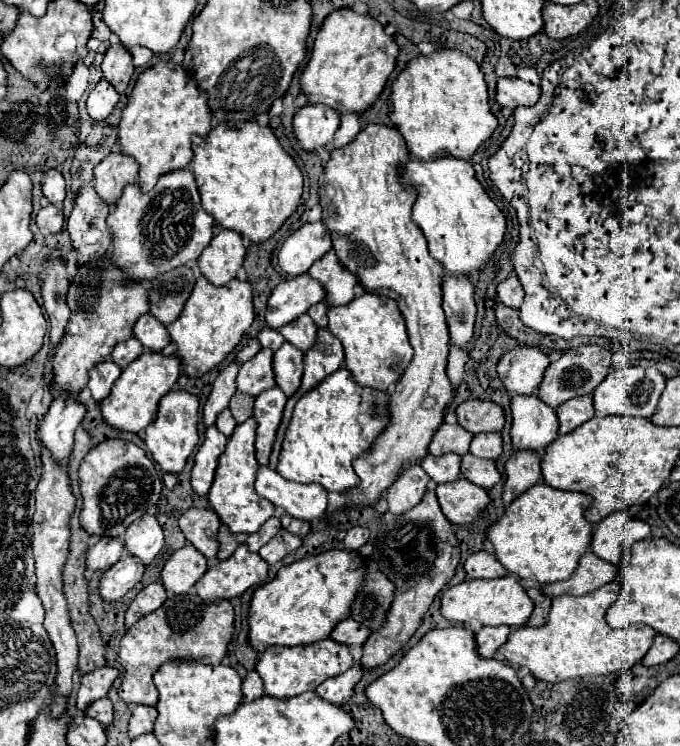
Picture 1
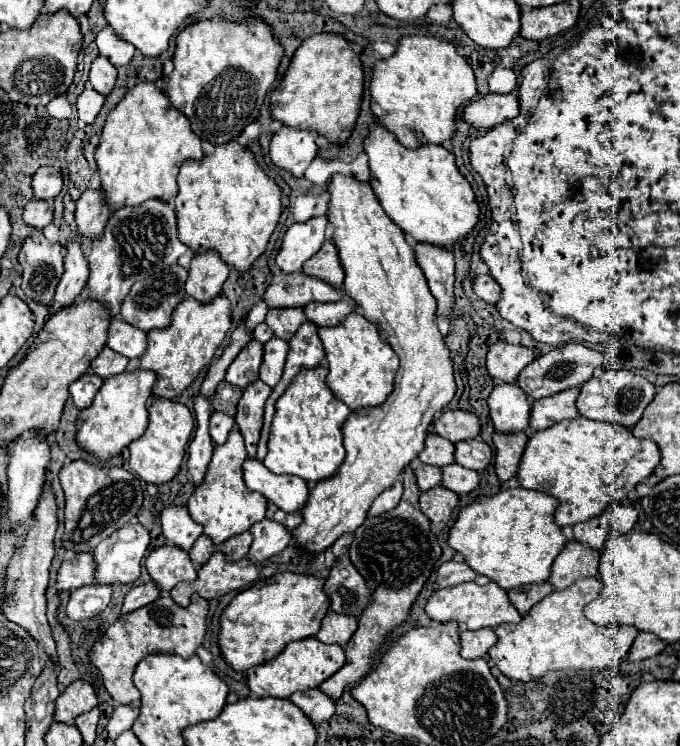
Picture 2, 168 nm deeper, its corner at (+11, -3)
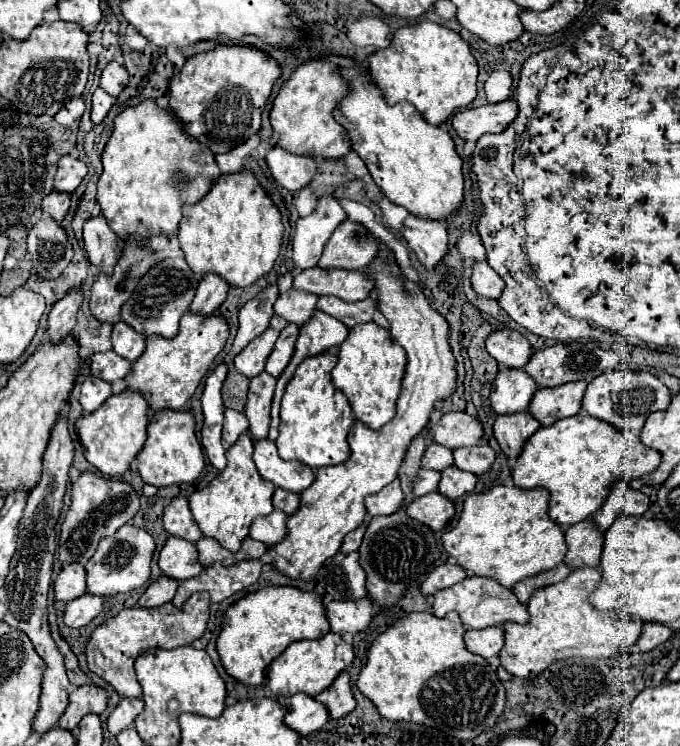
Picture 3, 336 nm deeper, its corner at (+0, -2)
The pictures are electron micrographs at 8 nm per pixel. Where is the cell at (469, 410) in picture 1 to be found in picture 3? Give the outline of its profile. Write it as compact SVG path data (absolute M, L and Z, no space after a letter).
M447 413L437 425L433 425L433 441L449 449L477 445L481 437L483 427L479 419L467 413Z

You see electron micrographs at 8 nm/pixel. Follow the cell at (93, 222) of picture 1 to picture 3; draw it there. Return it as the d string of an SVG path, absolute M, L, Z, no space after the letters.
M71 289L63 299L59 299L53 305L45 329L45 337L49 343L55 345L73 333L77 325L77 311L81 307L81 301L83 301L81 289Z

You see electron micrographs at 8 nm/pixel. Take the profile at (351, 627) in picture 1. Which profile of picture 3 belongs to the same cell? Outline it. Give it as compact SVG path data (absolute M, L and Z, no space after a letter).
M363 597L357 601L329 601L327 603L327 619L331 623L331 631L339 635L355 635L363 631L373 617L371 597Z

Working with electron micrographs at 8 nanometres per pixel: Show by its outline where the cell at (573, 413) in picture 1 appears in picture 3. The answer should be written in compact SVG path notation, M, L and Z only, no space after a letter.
M585 381L565 383L563 387L553 387L553 389L539 387L529 403L529 413L541 425L551 425L563 417L577 415L581 411L585 389L587 389Z

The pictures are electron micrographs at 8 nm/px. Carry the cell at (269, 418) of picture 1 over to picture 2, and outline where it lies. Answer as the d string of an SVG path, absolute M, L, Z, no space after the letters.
M256 380L248 388L244 388L244 394L238 402L238 412L234 420L244 436L246 452L250 458L256 456L256 444L260 440L262 414L264 414L264 404L268 396L270 396L270 388L262 380Z

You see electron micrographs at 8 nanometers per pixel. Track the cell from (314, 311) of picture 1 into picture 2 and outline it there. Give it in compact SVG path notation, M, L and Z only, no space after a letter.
M328 302L328 304L308 304L304 306L306 320L316 326L336 326L340 320L356 308L354 302Z

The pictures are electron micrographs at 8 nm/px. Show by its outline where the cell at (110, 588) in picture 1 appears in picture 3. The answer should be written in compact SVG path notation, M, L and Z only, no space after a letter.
M85 593L67 603L67 607L63 611L63 621L67 627L83 627L93 617L97 617L101 613L101 609L103 609L103 597Z

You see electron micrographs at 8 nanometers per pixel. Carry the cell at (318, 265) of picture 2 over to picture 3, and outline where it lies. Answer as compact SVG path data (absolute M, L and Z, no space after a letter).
M345 219L323 249L319 267L365 269L377 255L377 239L361 223Z

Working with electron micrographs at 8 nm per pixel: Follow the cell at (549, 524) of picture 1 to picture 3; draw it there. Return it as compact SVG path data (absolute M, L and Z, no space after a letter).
M497 485L485 493L467 495L457 525L441 537L443 549L469 575L493 577L495 581L499 581L499 585L511 589L517 581L521 581L525 577L533 577L541 571L547 571L547 569L555 567L557 563L561 563L565 557L567 545L565 545L563 531L559 529L557 523L553 523L549 519L547 505L549 505L549 493L545 489L519 489L519 487Z

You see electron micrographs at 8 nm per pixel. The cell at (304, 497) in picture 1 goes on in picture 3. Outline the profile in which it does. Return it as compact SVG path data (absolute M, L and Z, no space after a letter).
M259 439L253 443L253 461L257 465L257 471L263 479L275 483L281 489L301 493L315 481L315 473L311 467L299 463L299 461L285 461L279 459L275 443L269 439Z

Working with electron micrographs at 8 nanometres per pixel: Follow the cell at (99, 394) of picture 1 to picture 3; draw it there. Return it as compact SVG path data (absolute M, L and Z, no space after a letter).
M89 377L83 385L81 385L81 395L79 395L79 403L83 407L83 413L93 413L97 407L101 407L105 403L105 399L111 395L111 385L103 379L97 377Z

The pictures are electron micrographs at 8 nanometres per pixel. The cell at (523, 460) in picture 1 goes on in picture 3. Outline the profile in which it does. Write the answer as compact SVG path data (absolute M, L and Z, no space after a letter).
M521 411L519 415L497 415L493 433L497 443L501 445L507 459L513 463L521 453L525 441L539 429L539 421L529 415L529 411Z

